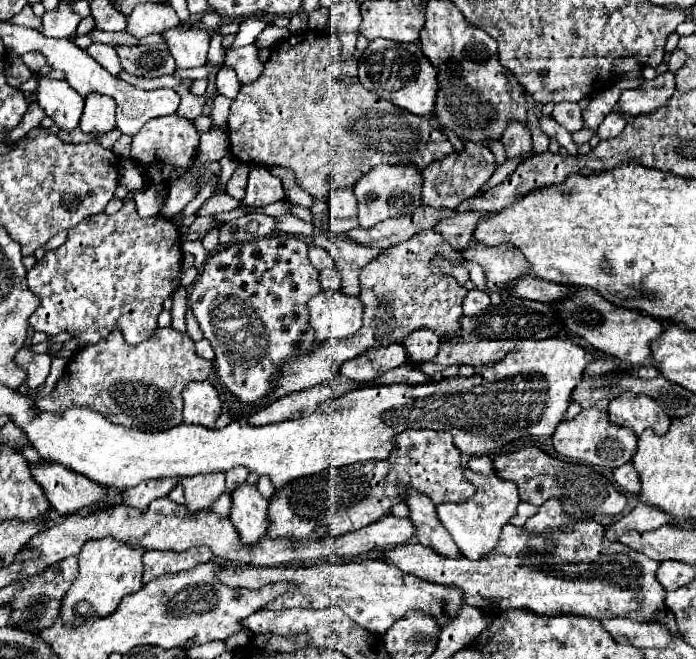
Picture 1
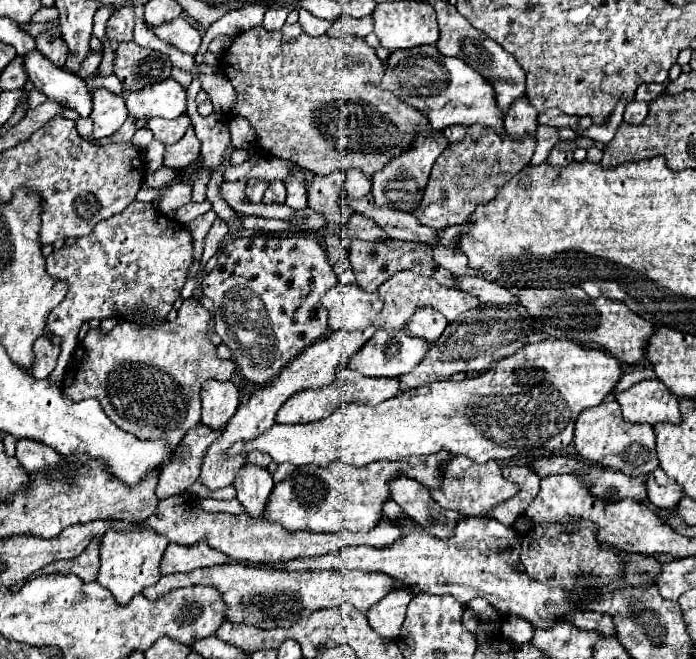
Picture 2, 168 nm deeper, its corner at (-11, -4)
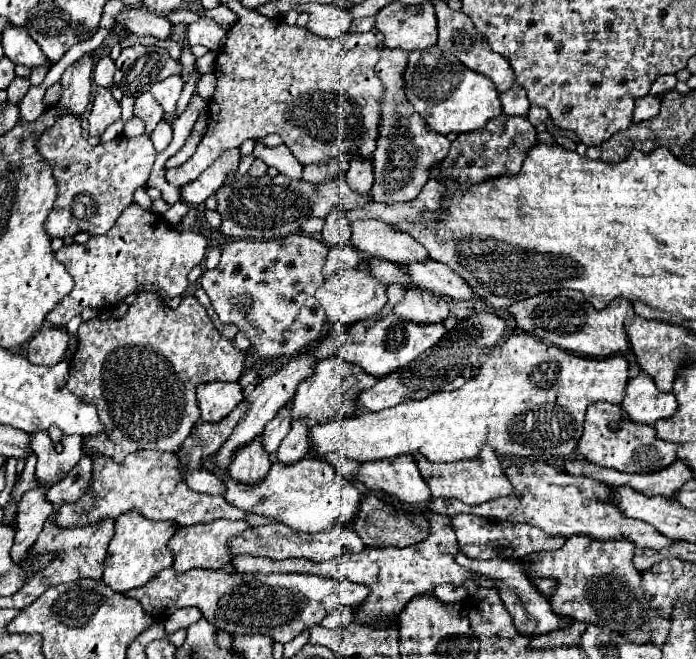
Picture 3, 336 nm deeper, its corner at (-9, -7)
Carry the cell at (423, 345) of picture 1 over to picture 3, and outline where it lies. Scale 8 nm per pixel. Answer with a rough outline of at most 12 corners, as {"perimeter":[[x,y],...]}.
{"perimeter":[[409,288],[393,314],[429,326],[447,320],[443,296]]}

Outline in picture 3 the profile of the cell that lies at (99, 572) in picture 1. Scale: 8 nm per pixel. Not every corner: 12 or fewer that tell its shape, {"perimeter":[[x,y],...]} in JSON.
{"perimeter":[[115,520],[103,582],[119,594],[171,568],[177,526]]}

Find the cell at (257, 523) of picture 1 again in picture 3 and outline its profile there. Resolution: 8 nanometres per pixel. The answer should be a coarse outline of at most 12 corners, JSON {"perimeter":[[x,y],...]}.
{"perimeter":[[257,440],[241,448],[229,466],[239,484],[255,486],[271,468]]}

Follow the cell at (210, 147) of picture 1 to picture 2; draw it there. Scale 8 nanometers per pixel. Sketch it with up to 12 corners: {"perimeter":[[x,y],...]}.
{"perimeter":[[245,181],[223,183],[221,195],[231,205],[245,201]]}

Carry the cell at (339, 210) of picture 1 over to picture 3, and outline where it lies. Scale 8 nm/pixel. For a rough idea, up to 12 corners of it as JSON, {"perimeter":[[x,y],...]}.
{"perimeter":[[351,160],[347,184],[359,194],[373,186],[373,166]]}

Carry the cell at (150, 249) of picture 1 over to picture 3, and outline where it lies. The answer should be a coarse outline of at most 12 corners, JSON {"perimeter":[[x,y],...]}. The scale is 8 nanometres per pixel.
{"perimeter":[[129,204],[115,226],[55,258],[73,290],[47,314],[65,326],[139,286],[181,296],[203,234]]}

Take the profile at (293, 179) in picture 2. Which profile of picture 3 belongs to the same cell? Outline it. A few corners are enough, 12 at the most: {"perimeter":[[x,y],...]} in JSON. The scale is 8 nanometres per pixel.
{"perimeter":[[257,144],[253,156],[275,166],[289,180],[301,178],[303,166],[283,144]]}

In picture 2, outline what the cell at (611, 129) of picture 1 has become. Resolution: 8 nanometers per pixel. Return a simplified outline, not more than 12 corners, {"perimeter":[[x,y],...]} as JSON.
{"perimeter":[[633,101],[623,115],[629,125],[639,125],[647,117],[649,103]]}

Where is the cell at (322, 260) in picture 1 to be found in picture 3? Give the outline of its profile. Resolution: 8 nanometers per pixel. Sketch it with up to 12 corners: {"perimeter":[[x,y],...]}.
{"perimeter":[[333,208],[321,236],[327,246],[349,244],[349,208]]}

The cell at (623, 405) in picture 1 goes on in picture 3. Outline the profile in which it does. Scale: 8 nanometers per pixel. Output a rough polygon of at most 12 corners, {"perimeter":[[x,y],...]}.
{"perimeter":[[649,374],[627,382],[621,410],[653,426],[677,412],[671,392]]}

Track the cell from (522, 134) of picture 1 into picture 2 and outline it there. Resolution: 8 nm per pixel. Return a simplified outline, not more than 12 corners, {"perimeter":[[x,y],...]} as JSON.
{"perimeter":[[523,95],[505,113],[513,139],[535,135],[537,111]]}

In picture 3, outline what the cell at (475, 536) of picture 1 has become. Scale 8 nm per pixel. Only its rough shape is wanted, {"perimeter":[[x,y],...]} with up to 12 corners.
{"perimeter":[[497,454],[415,462],[433,498],[475,506],[513,492]]}

